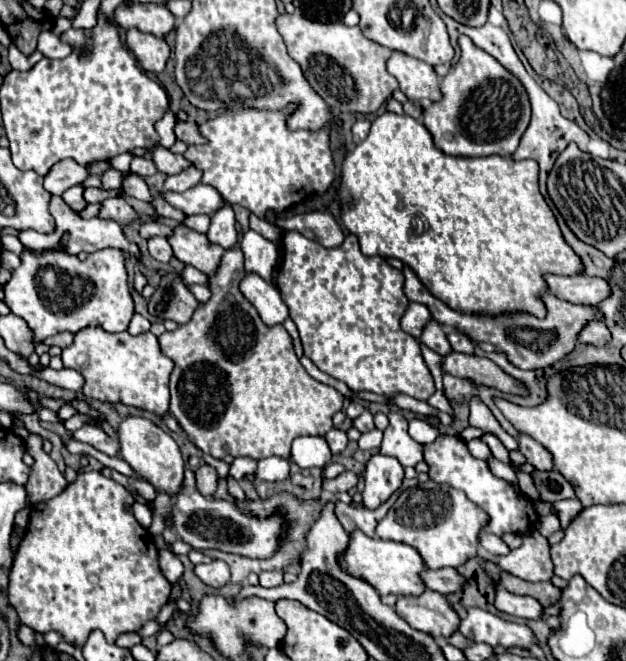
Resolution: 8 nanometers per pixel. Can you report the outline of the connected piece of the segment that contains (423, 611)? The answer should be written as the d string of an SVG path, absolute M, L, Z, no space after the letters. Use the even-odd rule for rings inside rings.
M424 590L418 598L400 596L394 608L398 616L404 618L412 628L426 632L434 638L450 636L460 624L460 618L454 608L440 592L434 590Z

